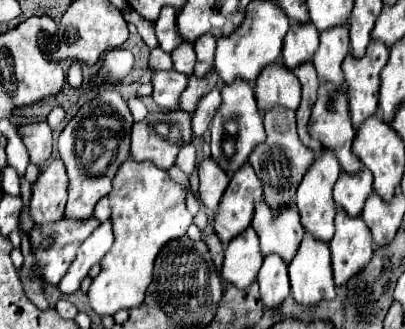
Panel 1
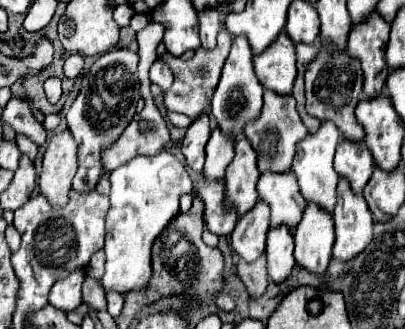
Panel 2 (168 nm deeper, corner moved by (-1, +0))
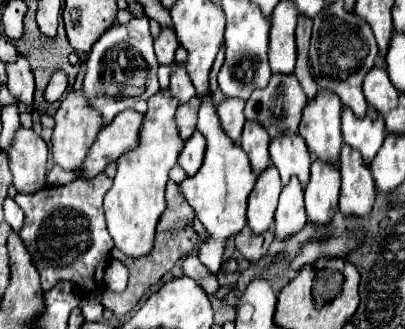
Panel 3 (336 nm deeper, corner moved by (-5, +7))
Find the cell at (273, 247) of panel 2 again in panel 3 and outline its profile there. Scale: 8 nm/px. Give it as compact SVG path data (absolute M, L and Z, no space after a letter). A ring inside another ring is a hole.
M293 180L283 188L279 196L279 206L275 212L275 236L287 240L301 232L305 226L305 206L303 206L303 188L299 180Z

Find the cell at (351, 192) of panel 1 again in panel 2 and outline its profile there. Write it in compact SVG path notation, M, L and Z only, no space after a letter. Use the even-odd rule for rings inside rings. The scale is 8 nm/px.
M341 139L335 153L335 171L351 181L351 189L355 193L363 191L373 169L375 169L373 155L369 155L365 141L349 143L349 139Z

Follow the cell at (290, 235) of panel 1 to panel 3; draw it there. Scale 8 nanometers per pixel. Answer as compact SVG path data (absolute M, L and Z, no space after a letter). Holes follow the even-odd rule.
M289 136L289 140L273 140L269 144L271 164L281 174L281 184L287 186L293 176L299 178L301 186L309 184L309 150L305 148L305 140L301 136Z

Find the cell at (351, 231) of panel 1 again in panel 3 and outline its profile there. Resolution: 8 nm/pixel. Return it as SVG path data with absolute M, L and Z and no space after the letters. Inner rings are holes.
M347 144L341 148L339 158L341 170L341 194L339 194L339 212L349 218L369 218L375 200L375 184L369 168L361 164L361 156L353 152Z

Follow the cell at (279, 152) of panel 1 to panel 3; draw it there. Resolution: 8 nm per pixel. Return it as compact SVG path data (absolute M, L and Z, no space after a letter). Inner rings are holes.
M271 76L267 88L253 92L253 96L245 102L245 118L247 120L255 120L259 122L271 140L281 138L285 134L295 134L303 116L303 108L305 108L307 96L303 92L303 88L299 86L295 76Z

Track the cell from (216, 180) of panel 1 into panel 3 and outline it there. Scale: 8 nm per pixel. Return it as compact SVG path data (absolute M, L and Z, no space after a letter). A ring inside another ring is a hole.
M223 100L217 106L217 116L221 120L221 128L223 132L235 142L239 144L241 132L243 132L243 124L245 124L245 116L243 116L243 100Z

